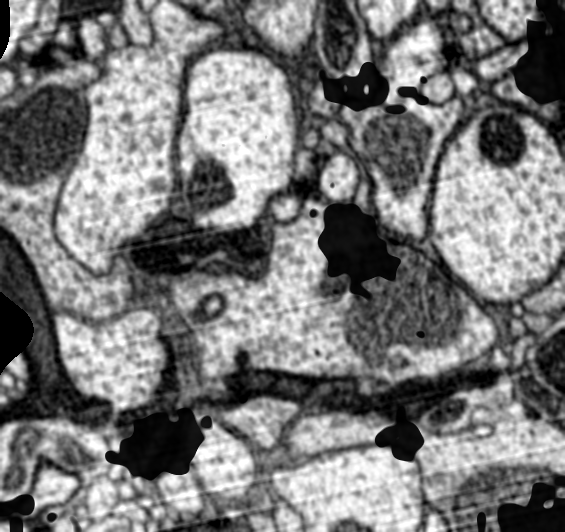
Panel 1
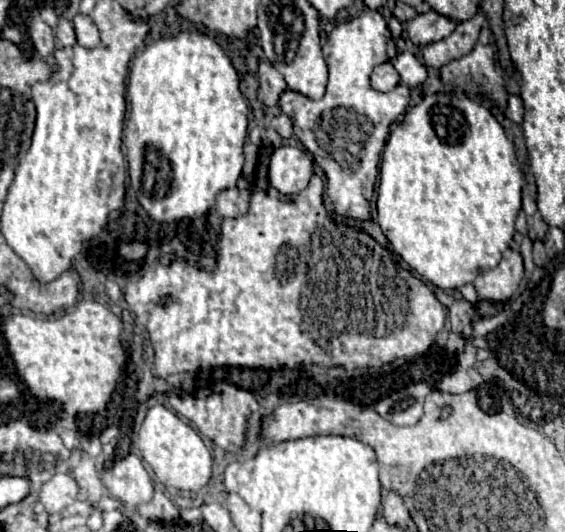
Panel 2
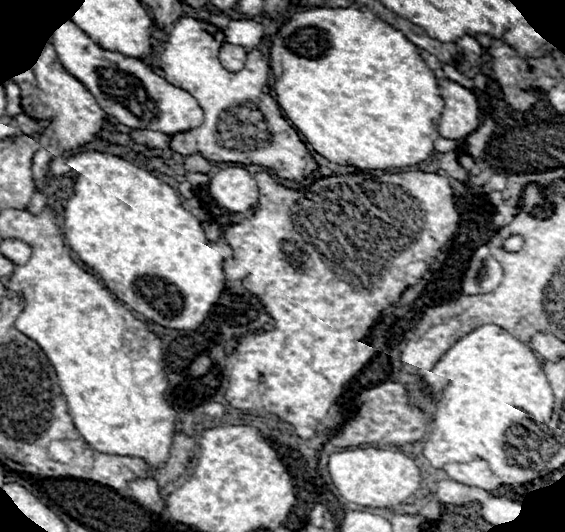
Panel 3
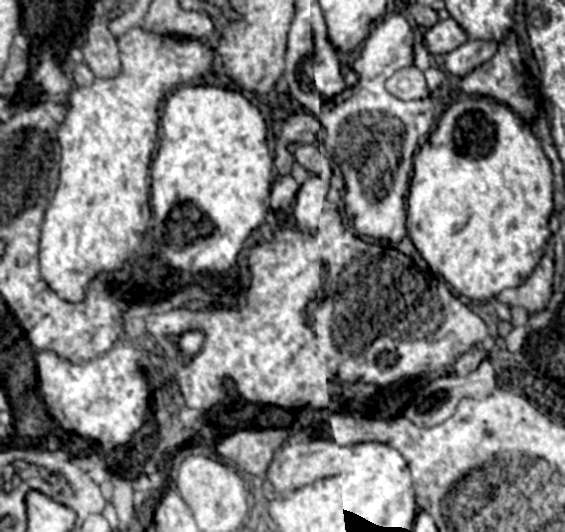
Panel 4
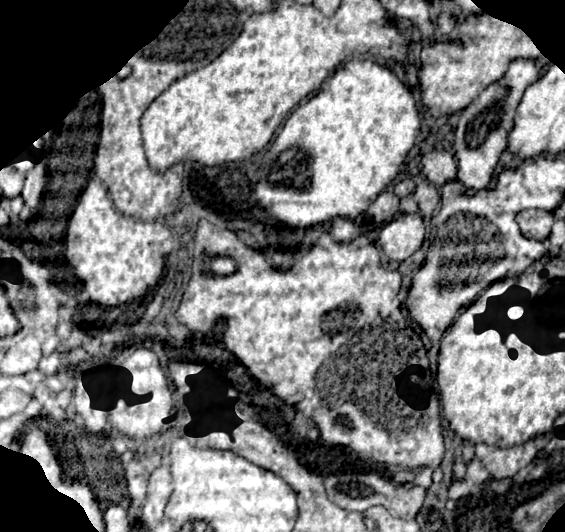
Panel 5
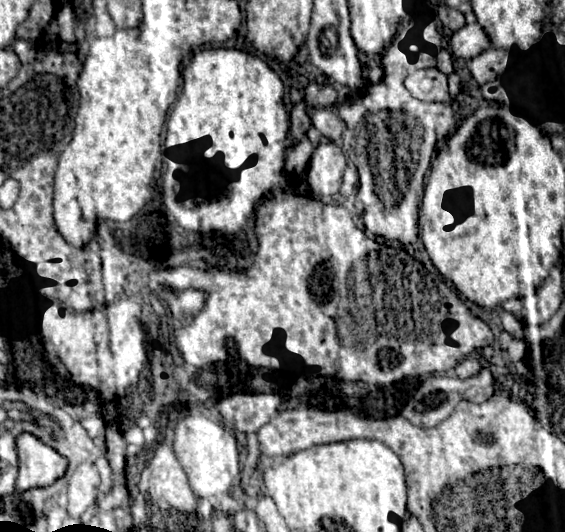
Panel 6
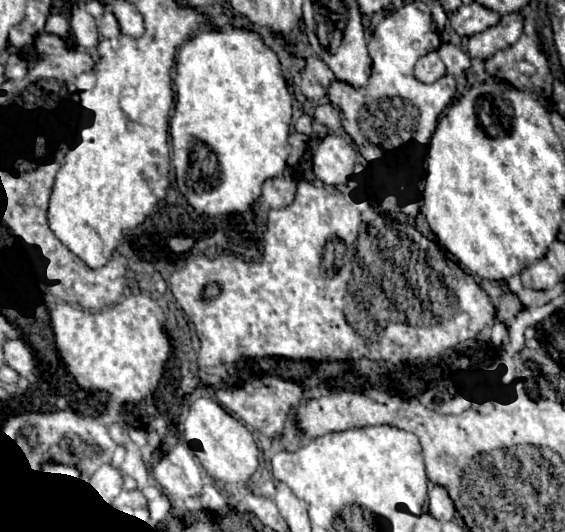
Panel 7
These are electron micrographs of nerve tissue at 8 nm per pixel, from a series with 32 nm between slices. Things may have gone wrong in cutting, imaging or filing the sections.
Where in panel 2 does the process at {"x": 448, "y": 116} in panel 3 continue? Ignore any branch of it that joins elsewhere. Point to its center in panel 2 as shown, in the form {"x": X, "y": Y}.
{"x": 499, "y": 285}

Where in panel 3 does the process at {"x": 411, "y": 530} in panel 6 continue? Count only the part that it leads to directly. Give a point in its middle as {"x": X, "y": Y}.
{"x": 549, "y": 347}

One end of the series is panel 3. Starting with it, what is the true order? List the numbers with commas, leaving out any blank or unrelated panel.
3, 2, 7, 1, 5, 4, 6

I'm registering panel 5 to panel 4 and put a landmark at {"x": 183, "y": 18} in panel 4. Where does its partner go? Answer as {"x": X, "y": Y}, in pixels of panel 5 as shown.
{"x": 416, "y": 10}

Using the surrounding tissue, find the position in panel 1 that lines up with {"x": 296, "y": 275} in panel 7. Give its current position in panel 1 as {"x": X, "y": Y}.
{"x": 300, "y": 290}

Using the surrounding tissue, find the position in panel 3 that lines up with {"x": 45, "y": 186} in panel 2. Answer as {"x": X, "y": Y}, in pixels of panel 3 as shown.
{"x": 95, "y": 387}

